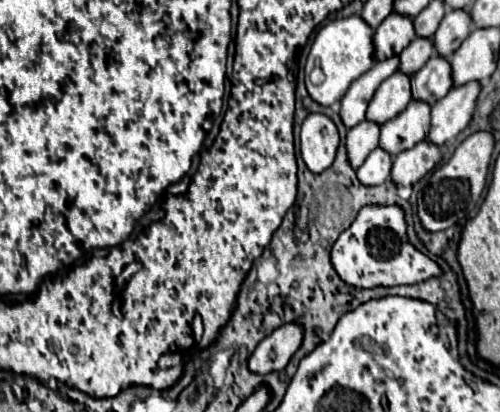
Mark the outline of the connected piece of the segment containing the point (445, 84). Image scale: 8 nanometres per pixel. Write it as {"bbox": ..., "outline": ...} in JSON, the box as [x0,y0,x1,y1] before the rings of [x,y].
{"bbox":[412,54,452,104],"outline":[[[436,54],[412,76],[412,98],[434,104],[444,98],[452,86],[452,66]]]}

